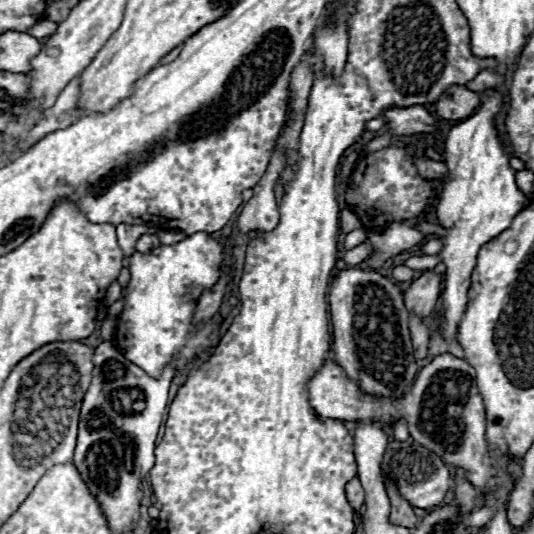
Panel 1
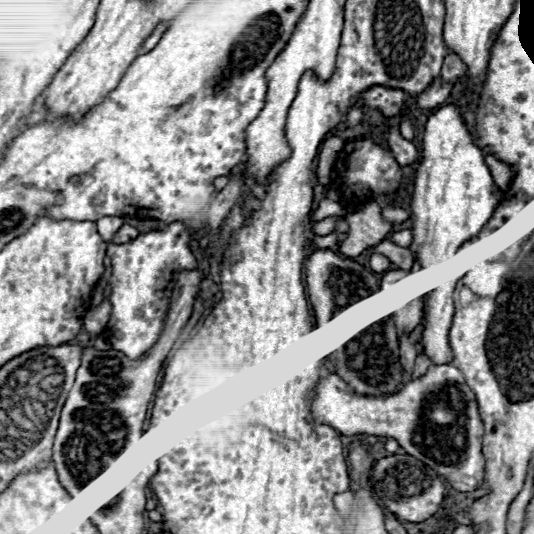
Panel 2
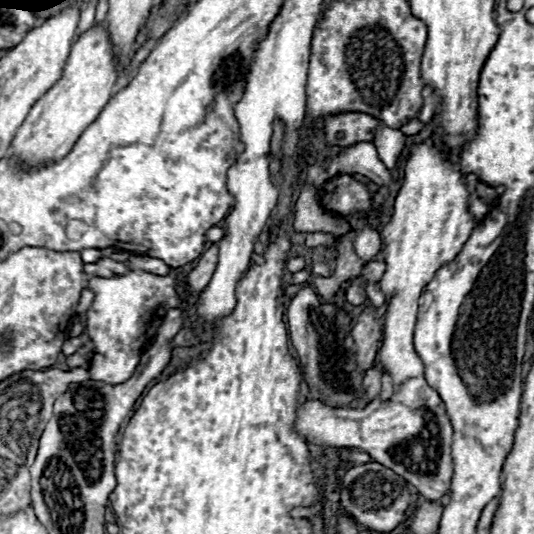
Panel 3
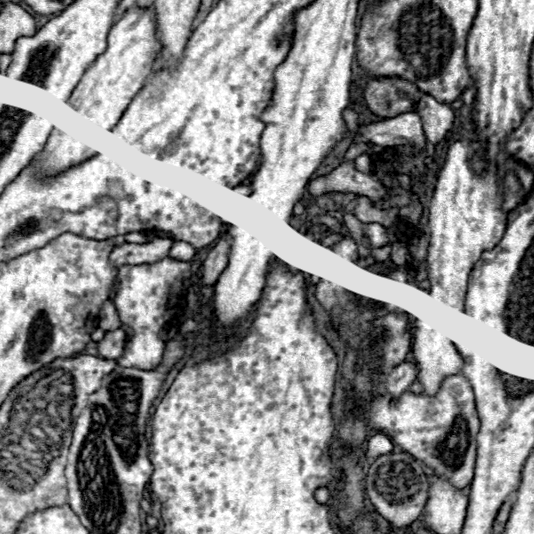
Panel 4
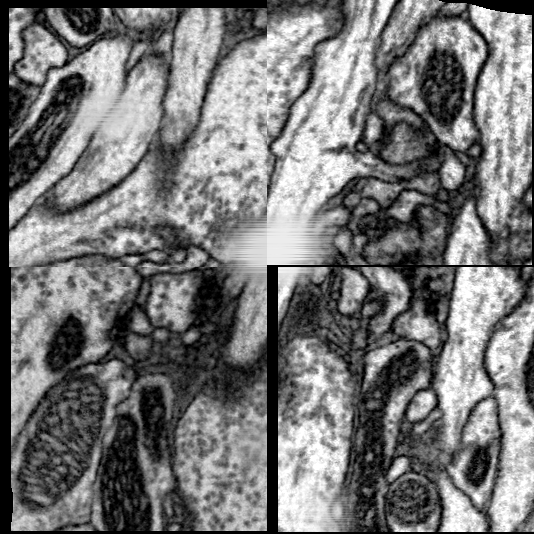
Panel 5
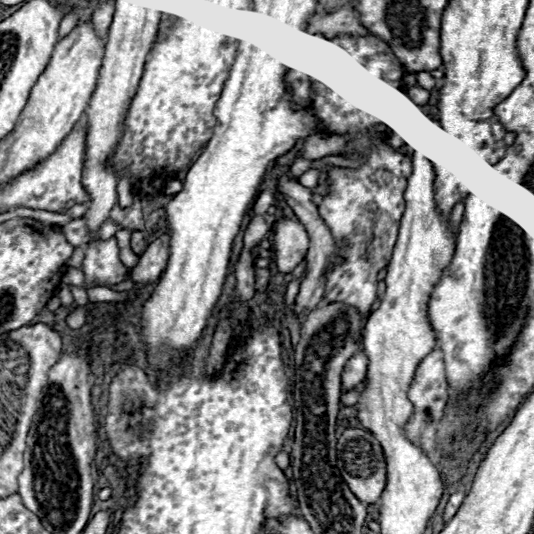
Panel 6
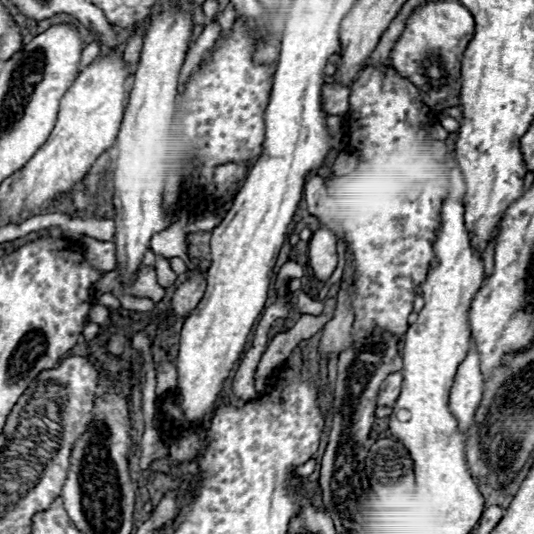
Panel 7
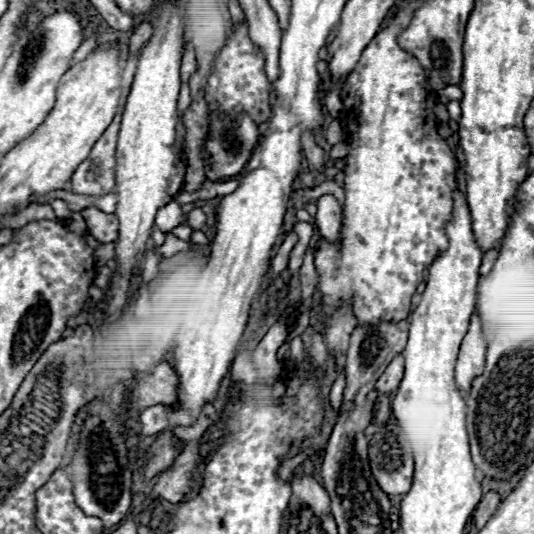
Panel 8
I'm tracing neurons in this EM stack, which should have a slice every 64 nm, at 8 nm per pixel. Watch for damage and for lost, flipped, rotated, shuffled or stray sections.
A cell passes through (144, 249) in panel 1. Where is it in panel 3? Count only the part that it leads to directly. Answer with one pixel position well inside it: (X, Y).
(107, 267)

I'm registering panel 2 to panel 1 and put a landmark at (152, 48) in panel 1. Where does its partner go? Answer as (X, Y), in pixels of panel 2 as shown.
(128, 39)

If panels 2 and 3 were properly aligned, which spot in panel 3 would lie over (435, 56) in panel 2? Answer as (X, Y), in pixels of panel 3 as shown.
(416, 85)

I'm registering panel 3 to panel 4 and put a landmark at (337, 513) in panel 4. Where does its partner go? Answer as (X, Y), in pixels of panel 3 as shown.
(306, 527)

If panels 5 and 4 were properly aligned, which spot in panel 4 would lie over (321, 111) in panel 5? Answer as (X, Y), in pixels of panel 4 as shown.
(299, 79)

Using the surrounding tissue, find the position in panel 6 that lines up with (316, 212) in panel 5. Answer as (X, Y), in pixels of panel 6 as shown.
(265, 174)

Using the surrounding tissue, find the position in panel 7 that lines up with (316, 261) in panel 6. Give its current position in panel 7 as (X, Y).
(350, 277)

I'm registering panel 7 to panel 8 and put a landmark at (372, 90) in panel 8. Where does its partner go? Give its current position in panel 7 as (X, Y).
(370, 111)

